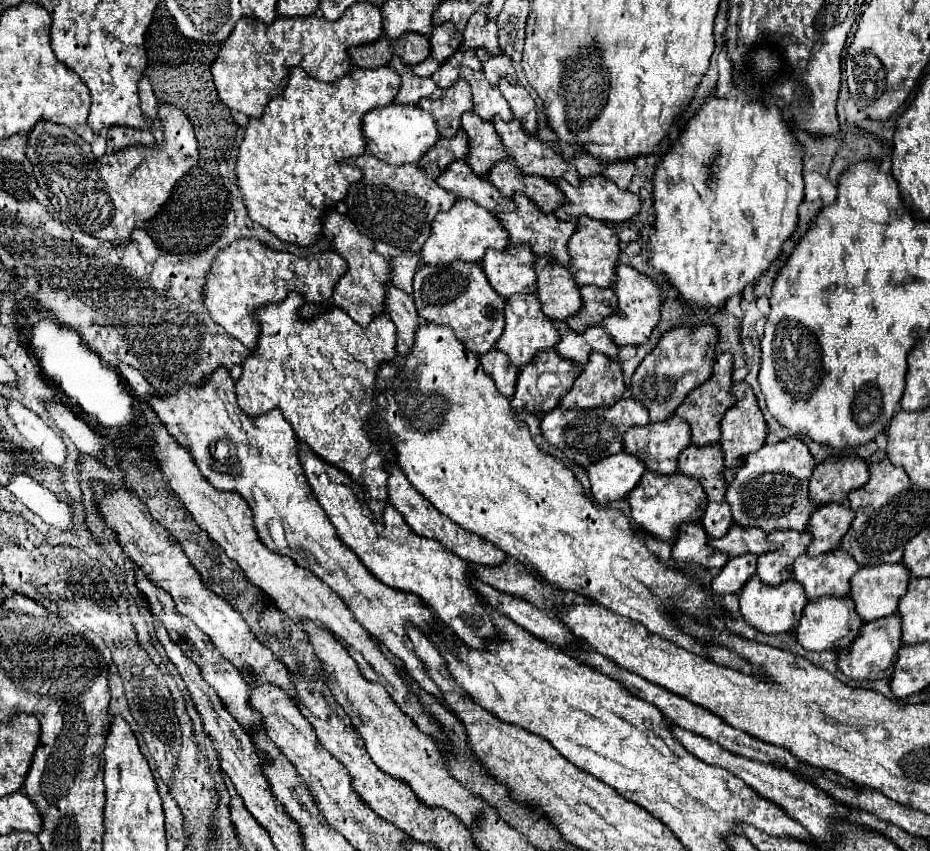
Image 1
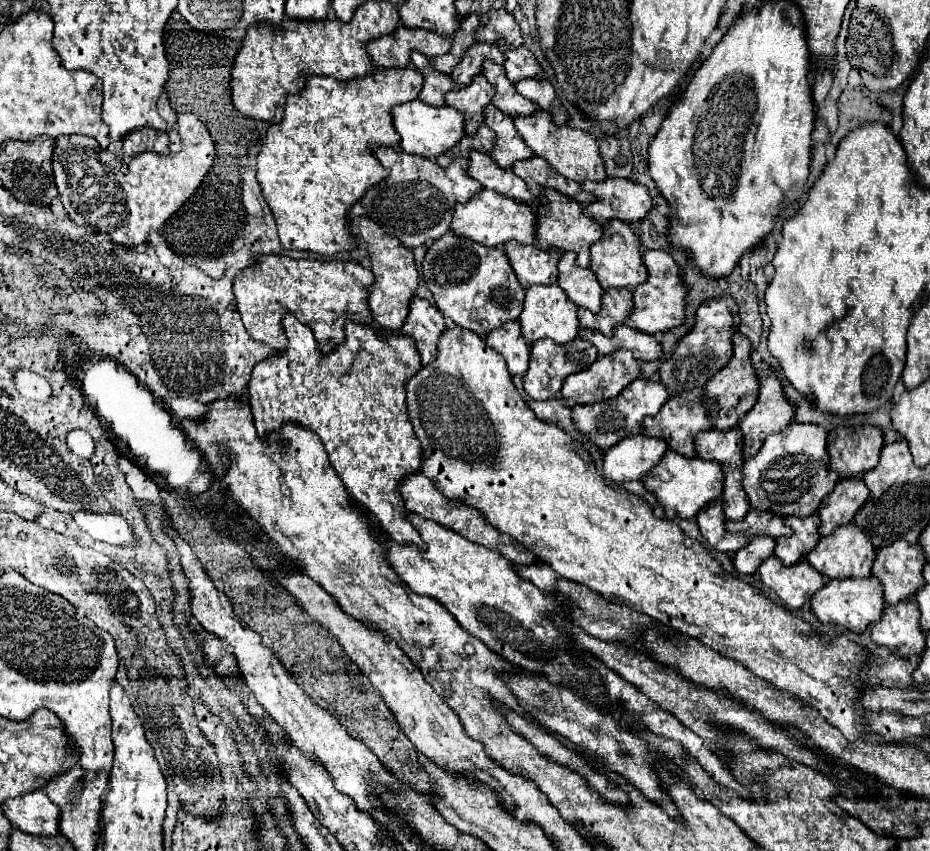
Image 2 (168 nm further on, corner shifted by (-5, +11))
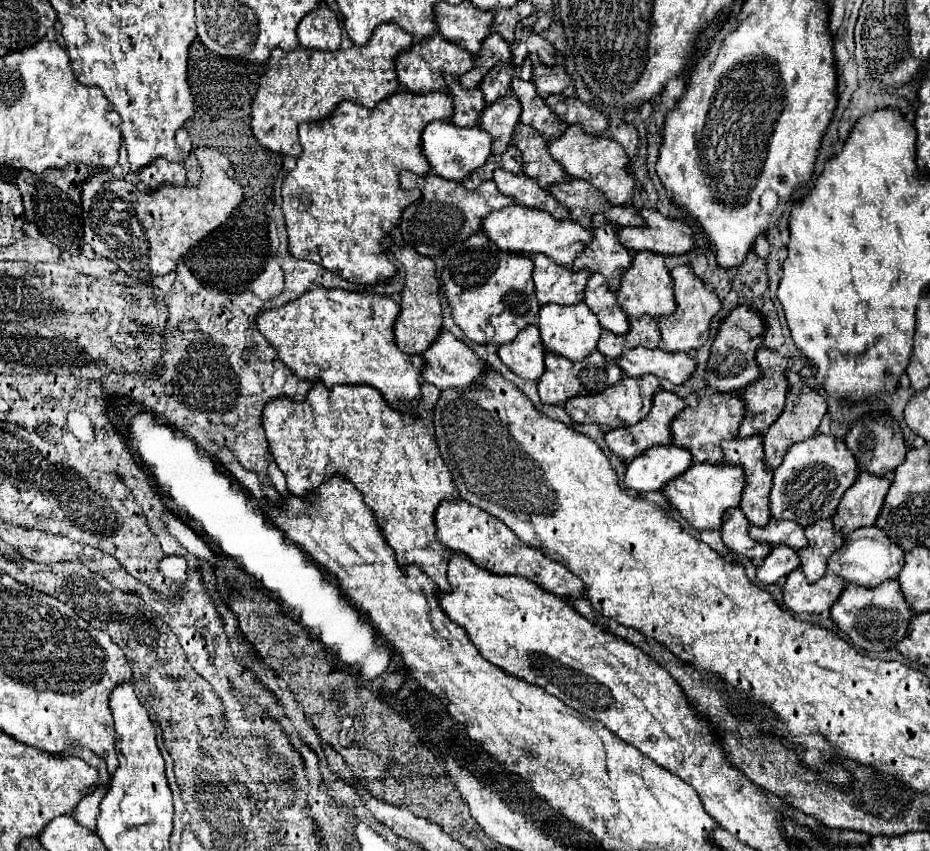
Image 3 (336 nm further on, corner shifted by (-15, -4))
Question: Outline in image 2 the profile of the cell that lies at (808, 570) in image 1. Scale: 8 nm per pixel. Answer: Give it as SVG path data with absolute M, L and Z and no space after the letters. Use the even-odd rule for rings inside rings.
M845 524L833 530L833 534L823 536L817 546L807 554L807 562L821 572L825 578L867 578L871 576L871 564L875 558L875 548L867 536L853 524Z

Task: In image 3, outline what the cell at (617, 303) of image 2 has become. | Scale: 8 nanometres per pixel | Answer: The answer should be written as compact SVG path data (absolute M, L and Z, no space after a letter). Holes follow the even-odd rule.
M603 331L601 339L597 343L597 351L601 351L603 355L611 357L611 359L619 359L619 355L623 353L623 347L627 347L625 335L615 335L611 331Z

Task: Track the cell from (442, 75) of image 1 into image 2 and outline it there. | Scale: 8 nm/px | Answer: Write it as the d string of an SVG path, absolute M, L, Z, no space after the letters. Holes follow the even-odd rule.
M465 54L465 56L461 58L461 62L453 68L453 72L451 72L451 80L457 82L457 84L467 86L467 84L471 82L471 78L473 78L475 74L481 72L481 60L483 60L483 58L479 58L479 56L471 58L469 54Z

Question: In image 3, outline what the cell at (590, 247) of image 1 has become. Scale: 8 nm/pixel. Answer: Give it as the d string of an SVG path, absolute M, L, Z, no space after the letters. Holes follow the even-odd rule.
M635 253L633 265L623 273L621 287L617 291L617 301L629 317L667 317L675 311L675 295L673 295L673 279L661 255L655 253Z

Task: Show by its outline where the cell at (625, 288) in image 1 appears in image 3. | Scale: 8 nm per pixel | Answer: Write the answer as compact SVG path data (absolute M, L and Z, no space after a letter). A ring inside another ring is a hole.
M677 265L671 271L673 279L675 279L675 299L677 299L677 311L669 317L657 319L659 329L661 329L661 347L667 351L693 351L705 345L705 341L709 339L709 327L711 327L711 319L717 315L717 311L721 309L719 297L707 289L707 285L693 273L693 269L689 265Z

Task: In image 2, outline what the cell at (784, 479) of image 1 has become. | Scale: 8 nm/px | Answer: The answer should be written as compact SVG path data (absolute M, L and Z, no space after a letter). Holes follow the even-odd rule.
M789 424L783 432L771 434L761 450L743 464L743 490L749 498L753 510L769 510L775 516L811 516L817 512L821 500L833 490L837 484L837 474L827 470L829 454L827 454L827 432L815 424Z

